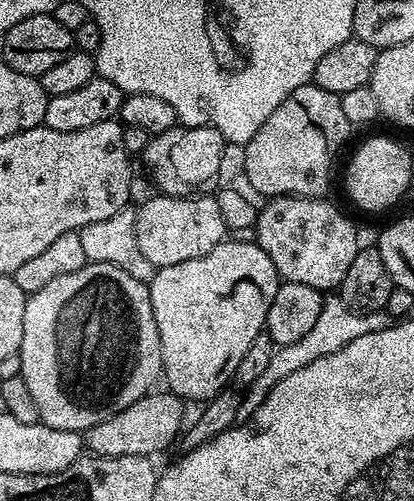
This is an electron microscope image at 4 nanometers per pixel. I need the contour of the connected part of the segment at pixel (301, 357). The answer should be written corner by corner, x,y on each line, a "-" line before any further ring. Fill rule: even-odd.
339,296
325,297
324,304
318,312
318,320
314,320
314,328
310,328
310,332
306,332
306,336
302,336
302,340
298,340
298,344
279,347
276,355
270,360
270,365
262,372
262,376
258,376
258,380
254,380
251,386
243,391
240,407
236,413
237,419
249,418
262,404
262,400
266,400
266,396
274,388
274,384
278,384
278,380
290,376
290,372
298,372
298,368
302,368
322,356
330,356
330,352
338,352
338,348
350,344
350,340
358,340
358,336
366,336
366,332
390,328
393,324
394,319
387,312
359,314
346,308
346,304
342,304

